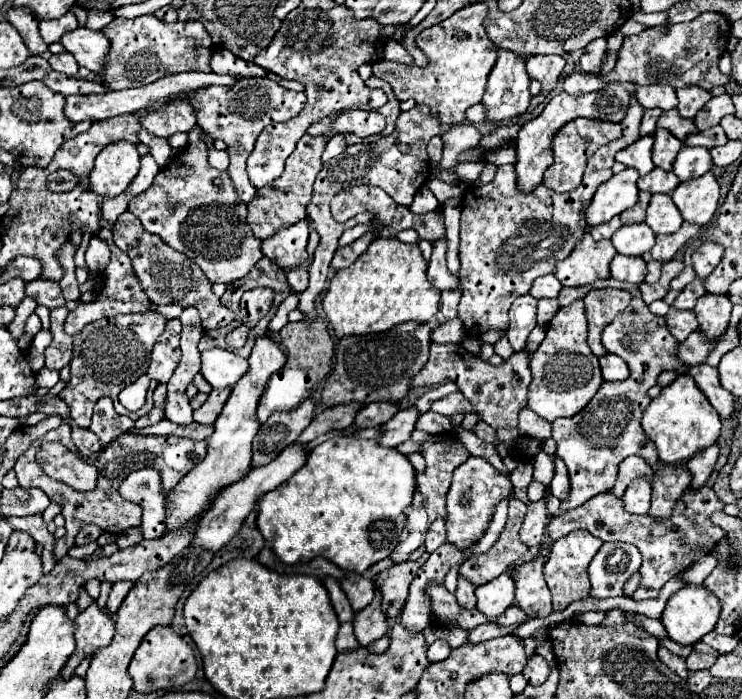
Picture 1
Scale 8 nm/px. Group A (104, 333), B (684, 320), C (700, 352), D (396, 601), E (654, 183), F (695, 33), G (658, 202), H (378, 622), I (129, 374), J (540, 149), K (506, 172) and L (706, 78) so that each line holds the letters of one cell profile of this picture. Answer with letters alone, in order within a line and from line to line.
A I
B
C
D
E
F L
G
H
J
K

